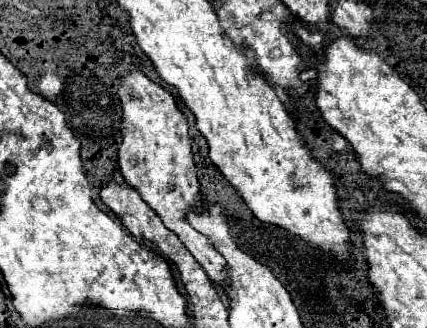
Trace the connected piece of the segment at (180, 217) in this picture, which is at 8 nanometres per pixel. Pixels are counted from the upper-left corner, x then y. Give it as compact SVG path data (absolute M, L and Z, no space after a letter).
M141 71L125 75L117 95L123 107L123 143L119 149L119 171L123 179L161 217L165 227L183 241L191 255L203 265L211 283L227 289L231 281L225 271L225 259L219 257L215 247L211 247L211 241L195 231L187 221L187 213L195 211L201 199L185 115L179 111L173 95L161 85L149 81Z

